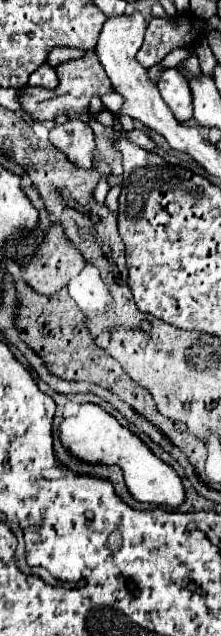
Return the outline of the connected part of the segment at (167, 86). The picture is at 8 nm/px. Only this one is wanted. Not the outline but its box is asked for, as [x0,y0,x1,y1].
[158,68,192,122]

